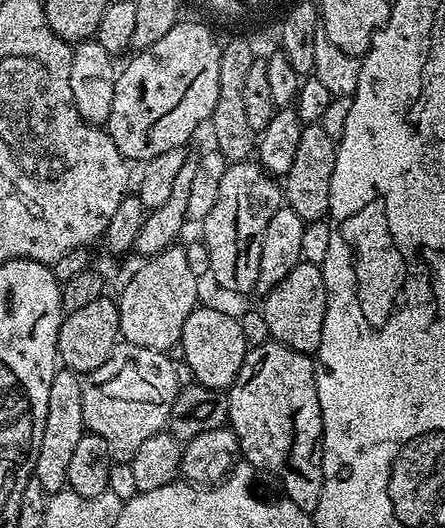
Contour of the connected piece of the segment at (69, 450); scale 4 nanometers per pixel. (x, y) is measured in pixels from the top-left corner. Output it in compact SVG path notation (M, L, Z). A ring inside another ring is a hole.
M66 368L56 369L53 384L49 388L49 412L45 412L45 432L41 432L41 448L35 461L34 481L39 483L44 494L50 496L67 486L69 459L77 449L77 440L85 433L81 412L83 383L80 375Z

